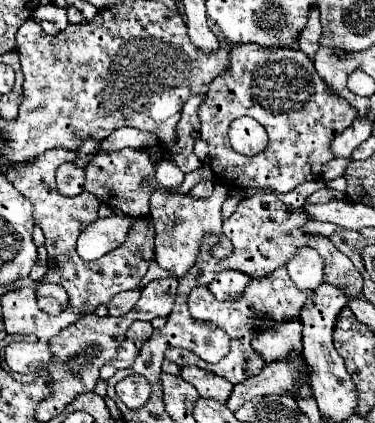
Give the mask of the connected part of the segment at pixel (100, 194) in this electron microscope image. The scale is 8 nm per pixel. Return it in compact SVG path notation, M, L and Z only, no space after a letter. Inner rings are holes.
M124 148L118 152L100 152L86 166L84 190L96 196L100 202L112 208L118 208L124 216L140 218L140 216L146 216L150 210L150 194L156 188L154 172L156 172L156 166L150 162L144 150ZM144 178L148 178L146 184L144 184Z

